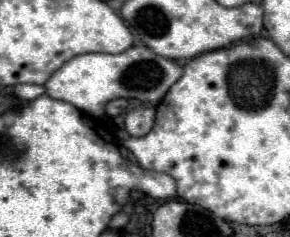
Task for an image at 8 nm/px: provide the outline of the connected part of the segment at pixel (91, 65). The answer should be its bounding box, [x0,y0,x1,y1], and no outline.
[44,46,182,118]

